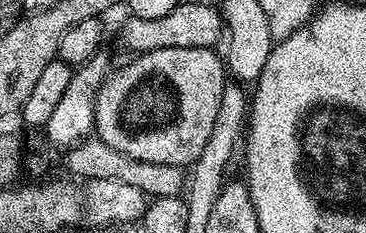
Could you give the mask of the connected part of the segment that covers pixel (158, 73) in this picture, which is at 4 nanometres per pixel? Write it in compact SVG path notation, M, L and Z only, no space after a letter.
M196 47L143 51L130 59L133 60L126 67L118 71L116 68L110 74L93 100L96 138L106 143L111 150L140 163L188 168L197 160L199 153L203 153L203 145L207 145L207 137L211 137L211 129L215 126L219 97L227 85L226 64L222 56L212 47Z

